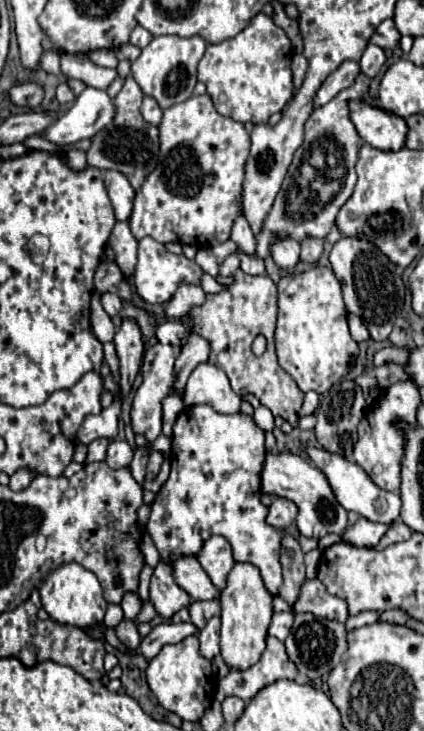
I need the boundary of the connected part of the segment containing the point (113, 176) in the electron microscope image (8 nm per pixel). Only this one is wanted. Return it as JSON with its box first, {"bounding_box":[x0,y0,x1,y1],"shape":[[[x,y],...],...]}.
{"bounding_box":[103,170,135,220],"shape":[[[105,170],[103,172],[103,182],[109,194],[109,200],[113,204],[117,220],[129,220],[131,210],[133,210],[133,196],[135,190],[131,188],[127,176],[117,170]]]}

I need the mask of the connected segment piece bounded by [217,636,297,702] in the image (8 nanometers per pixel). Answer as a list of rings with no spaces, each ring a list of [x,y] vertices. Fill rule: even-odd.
[[[267,636],[267,648],[261,654],[259,662],[247,670],[231,670],[227,678],[217,684],[217,700],[221,702],[225,696],[241,696],[249,702],[265,684],[275,680],[295,680],[297,668],[285,656],[285,646],[273,636]]]

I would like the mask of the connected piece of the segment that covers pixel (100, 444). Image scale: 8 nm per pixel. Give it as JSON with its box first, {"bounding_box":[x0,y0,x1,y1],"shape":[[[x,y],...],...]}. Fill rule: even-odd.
{"bounding_box":[87,438,109,464],"shape":[[[99,438],[95,442],[89,444],[89,454],[87,454],[87,464],[91,462],[97,462],[97,460],[105,460],[105,452],[107,452],[107,446],[109,446],[109,440],[105,438]]]}

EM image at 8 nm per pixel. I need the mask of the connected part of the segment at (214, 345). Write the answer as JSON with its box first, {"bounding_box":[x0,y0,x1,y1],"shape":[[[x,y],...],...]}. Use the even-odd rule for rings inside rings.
{"bounding_box":[183,268,303,428],"shape":[[[241,268],[233,272],[233,284],[225,286],[217,294],[207,294],[205,302],[201,306],[193,306],[191,312],[183,318],[185,324],[191,324],[191,332],[197,332],[203,336],[203,326],[221,326],[221,338],[219,334],[213,336],[211,340],[211,354],[209,362],[223,368],[225,374],[231,380],[233,390],[239,396],[253,394],[261,400],[263,406],[267,406],[273,416],[281,416],[287,420],[293,428],[297,426],[297,410],[303,404],[303,392],[297,388],[293,378],[277,364],[277,354],[275,354],[275,342],[273,342],[273,332],[275,332],[275,320],[277,320],[277,286],[269,276],[251,276],[245,274]],[[257,326],[269,326],[267,334],[267,350],[263,356],[255,356],[251,352],[251,344],[255,336],[259,334]]]}

